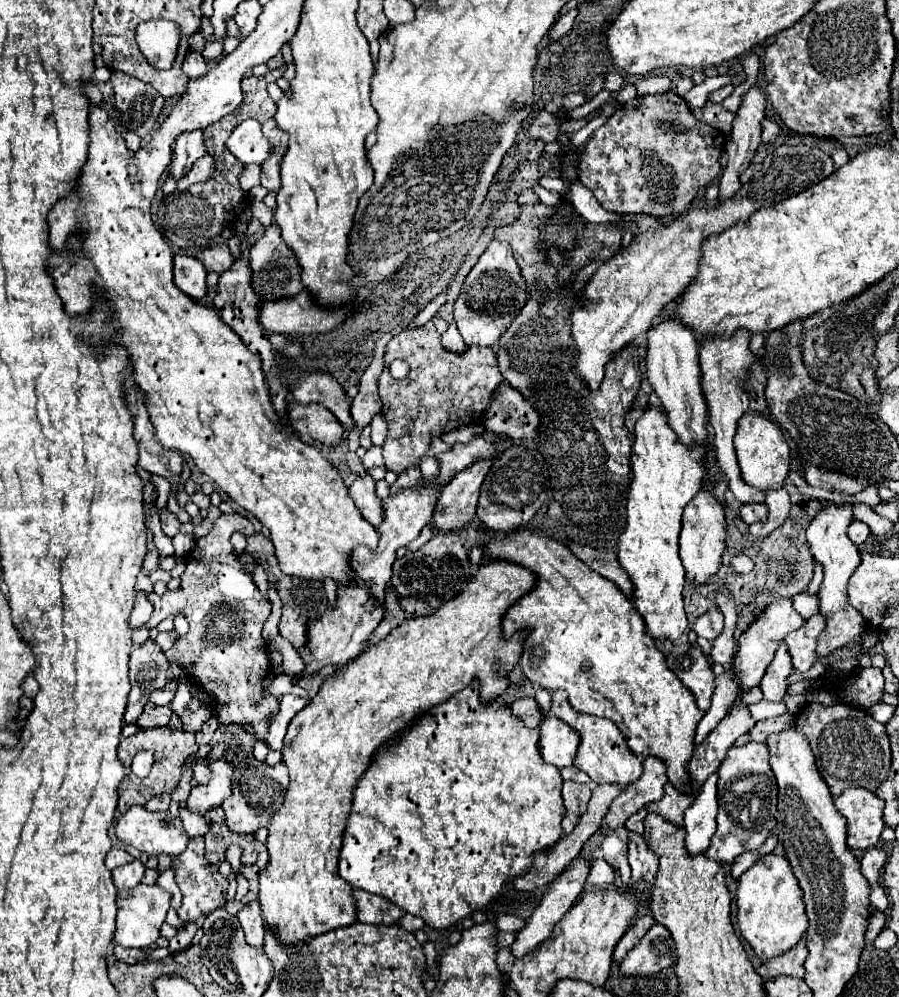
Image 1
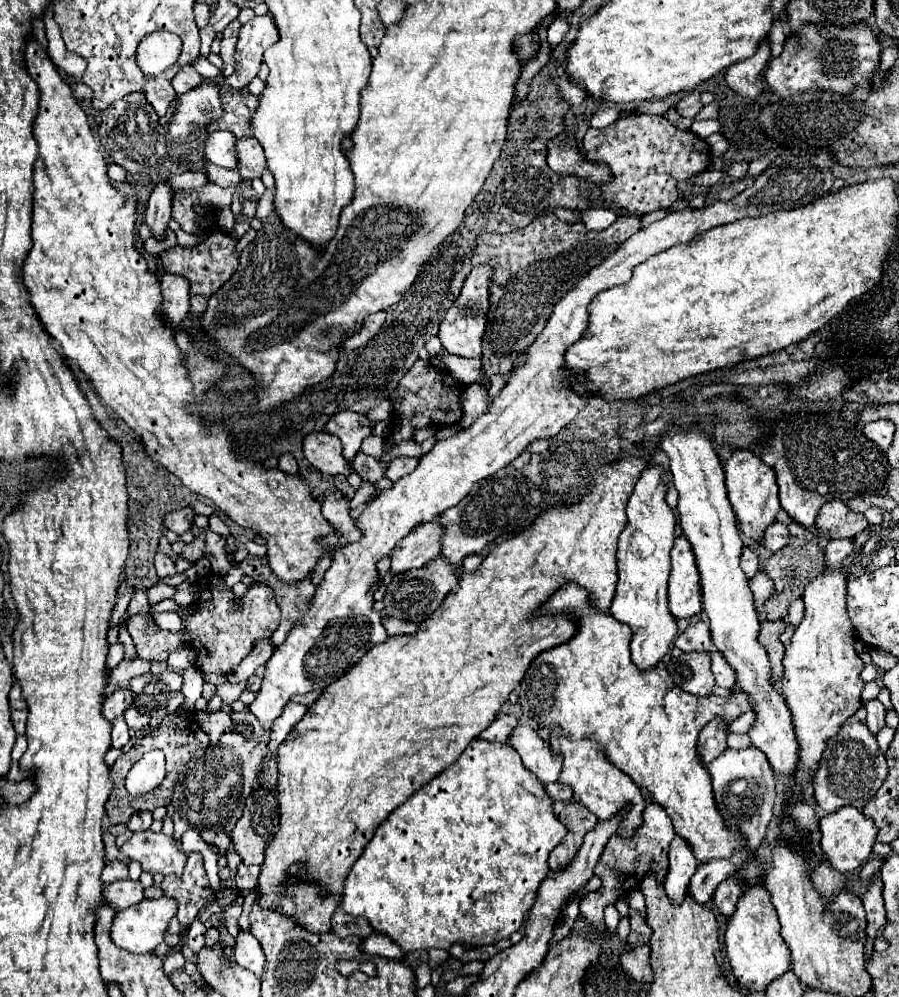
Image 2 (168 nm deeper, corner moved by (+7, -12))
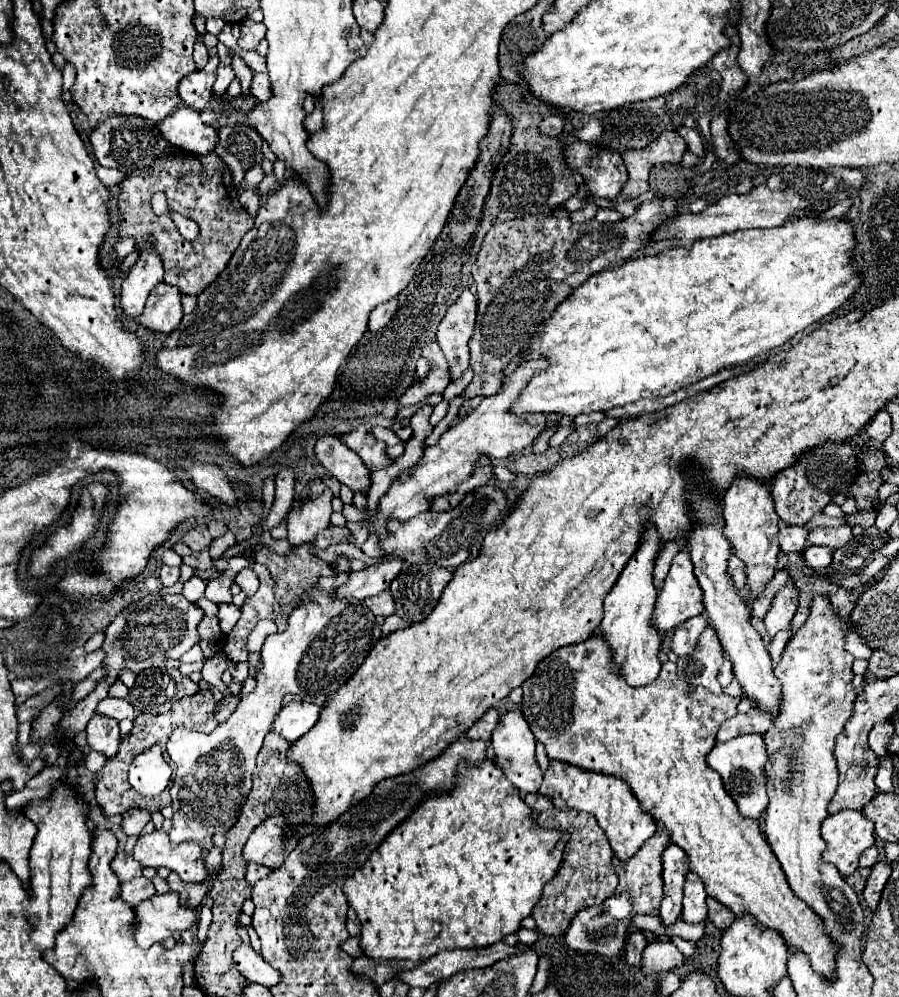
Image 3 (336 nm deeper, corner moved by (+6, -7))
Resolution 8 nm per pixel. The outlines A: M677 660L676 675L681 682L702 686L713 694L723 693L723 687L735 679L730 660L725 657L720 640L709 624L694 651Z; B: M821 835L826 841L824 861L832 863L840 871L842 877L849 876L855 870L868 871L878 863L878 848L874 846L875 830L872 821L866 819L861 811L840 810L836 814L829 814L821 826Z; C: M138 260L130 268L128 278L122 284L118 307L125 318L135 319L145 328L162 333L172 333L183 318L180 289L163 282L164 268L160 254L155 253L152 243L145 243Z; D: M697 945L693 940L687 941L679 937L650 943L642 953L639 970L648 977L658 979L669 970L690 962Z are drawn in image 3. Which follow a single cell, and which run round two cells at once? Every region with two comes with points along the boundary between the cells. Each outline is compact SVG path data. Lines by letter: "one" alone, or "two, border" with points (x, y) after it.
A: two, border (725, 657), (716, 675), (716, 679), (722, 687)
B: two, border (873, 845), (870, 845), (859, 856), (859, 868)
C: two, border (162, 281), (150, 291), (142, 311), (135, 319)
D: two, border (671, 940), (679, 951), (686, 961)

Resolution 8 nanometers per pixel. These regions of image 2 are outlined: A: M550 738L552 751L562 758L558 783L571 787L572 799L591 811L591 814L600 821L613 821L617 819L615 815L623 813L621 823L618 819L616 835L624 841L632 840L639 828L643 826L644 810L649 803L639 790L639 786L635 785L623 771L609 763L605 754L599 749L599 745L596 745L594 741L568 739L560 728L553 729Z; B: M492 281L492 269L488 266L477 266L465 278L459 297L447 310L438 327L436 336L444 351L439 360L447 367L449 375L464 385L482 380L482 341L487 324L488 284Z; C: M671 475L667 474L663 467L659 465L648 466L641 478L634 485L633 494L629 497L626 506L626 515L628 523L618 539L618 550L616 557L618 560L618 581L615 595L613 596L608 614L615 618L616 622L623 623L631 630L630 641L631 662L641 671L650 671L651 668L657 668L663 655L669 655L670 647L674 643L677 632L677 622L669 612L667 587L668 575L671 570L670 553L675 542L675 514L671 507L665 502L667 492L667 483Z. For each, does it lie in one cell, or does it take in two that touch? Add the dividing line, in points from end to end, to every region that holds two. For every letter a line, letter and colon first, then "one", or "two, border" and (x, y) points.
A: one
B: two, border (444, 351), (457, 354), (460, 357), (479, 358)
C: one

